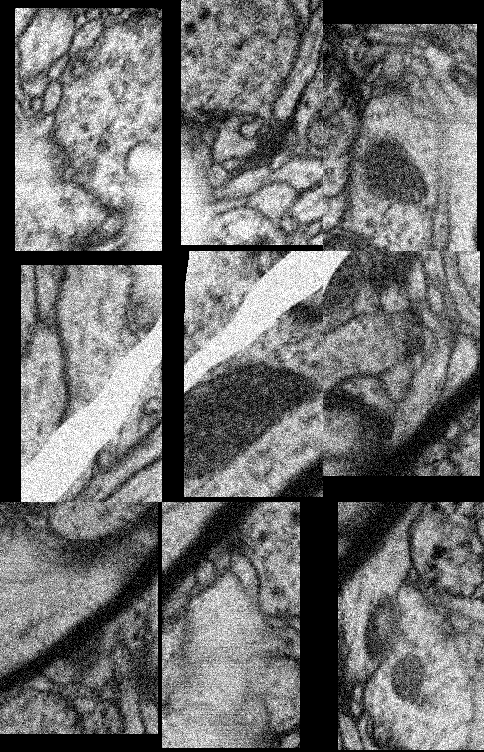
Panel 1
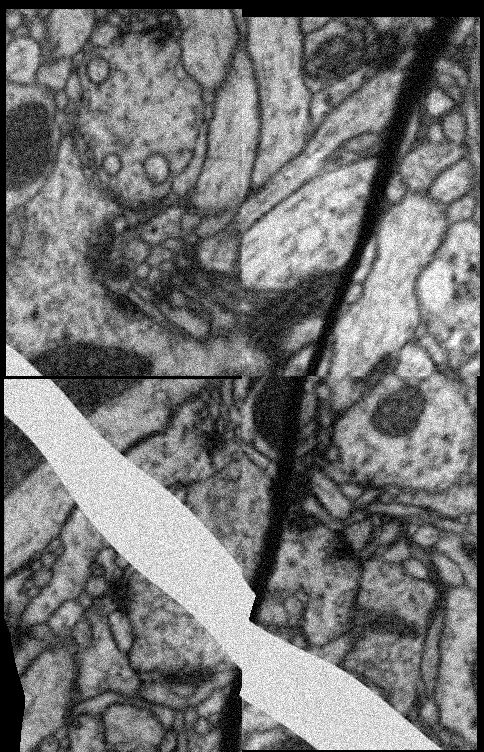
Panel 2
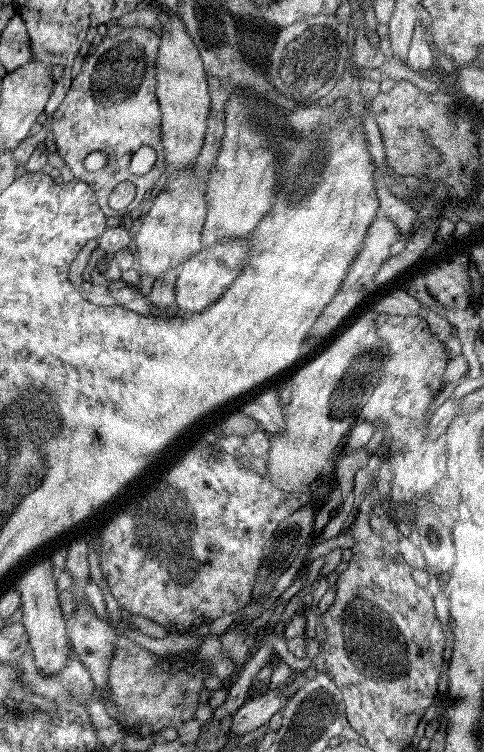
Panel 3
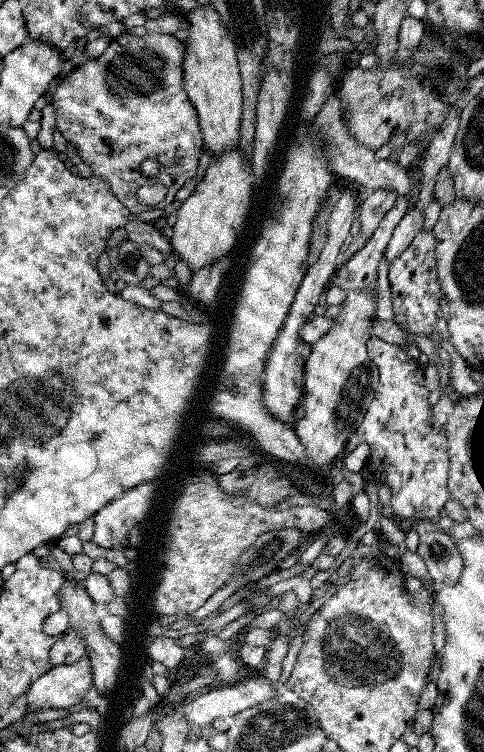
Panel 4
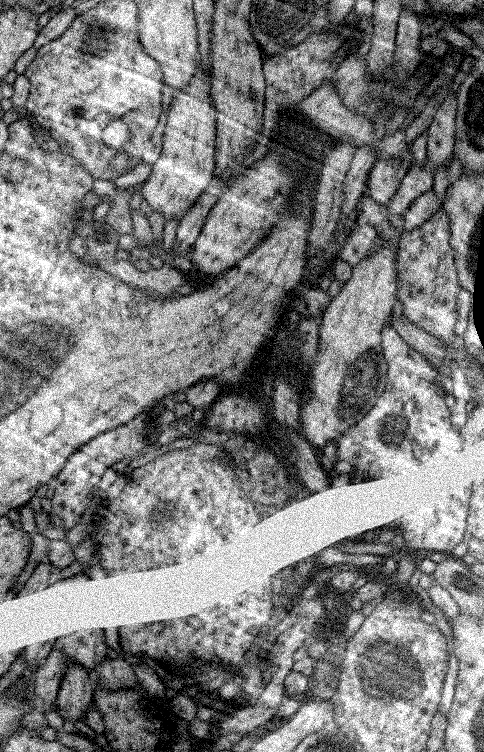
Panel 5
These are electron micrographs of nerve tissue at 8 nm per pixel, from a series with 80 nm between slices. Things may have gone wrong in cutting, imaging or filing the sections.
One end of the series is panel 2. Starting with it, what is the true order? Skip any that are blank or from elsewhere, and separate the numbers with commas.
2, 1, 5, 4, 3

